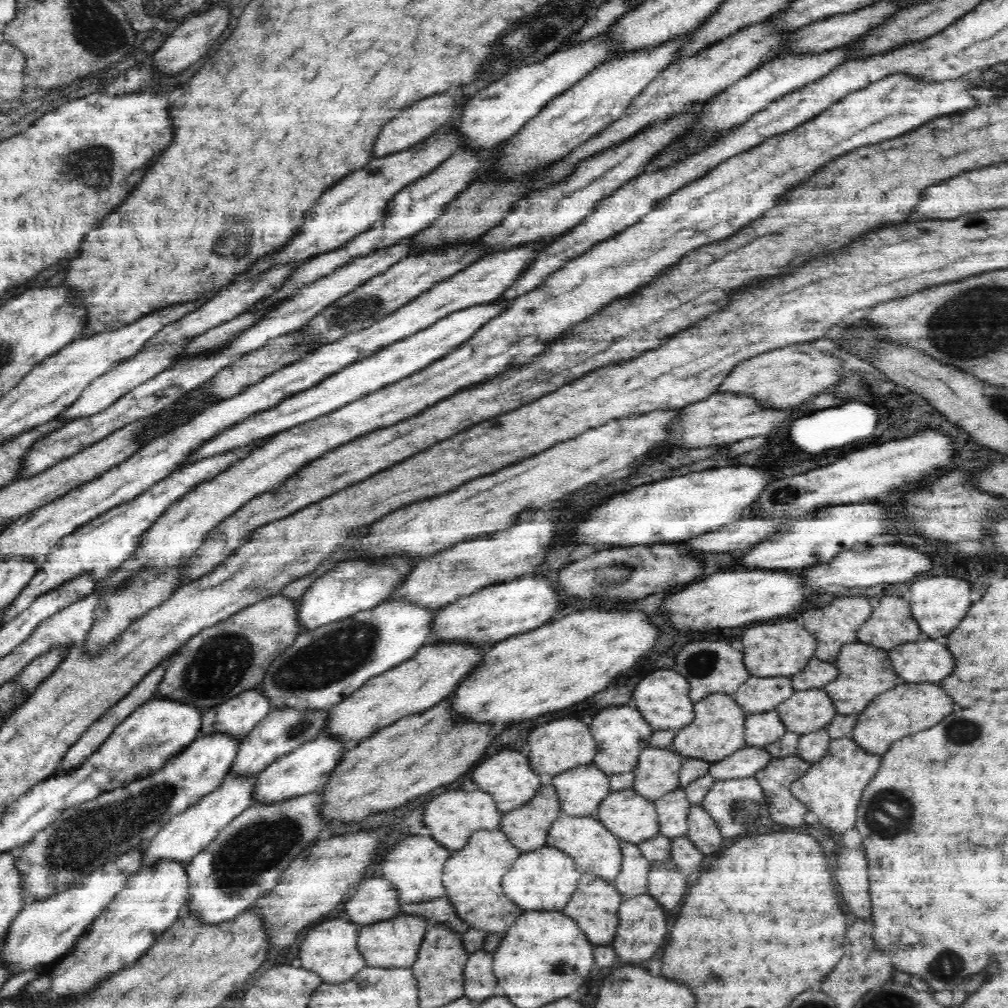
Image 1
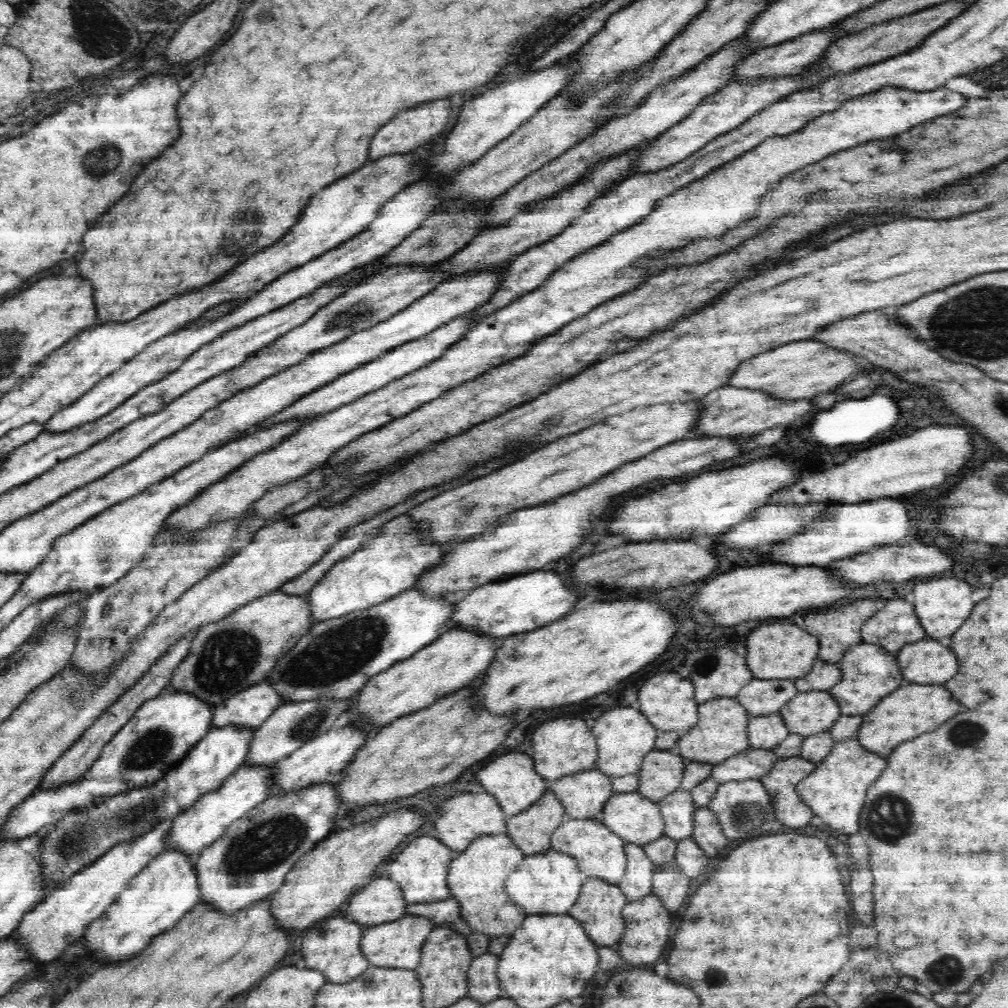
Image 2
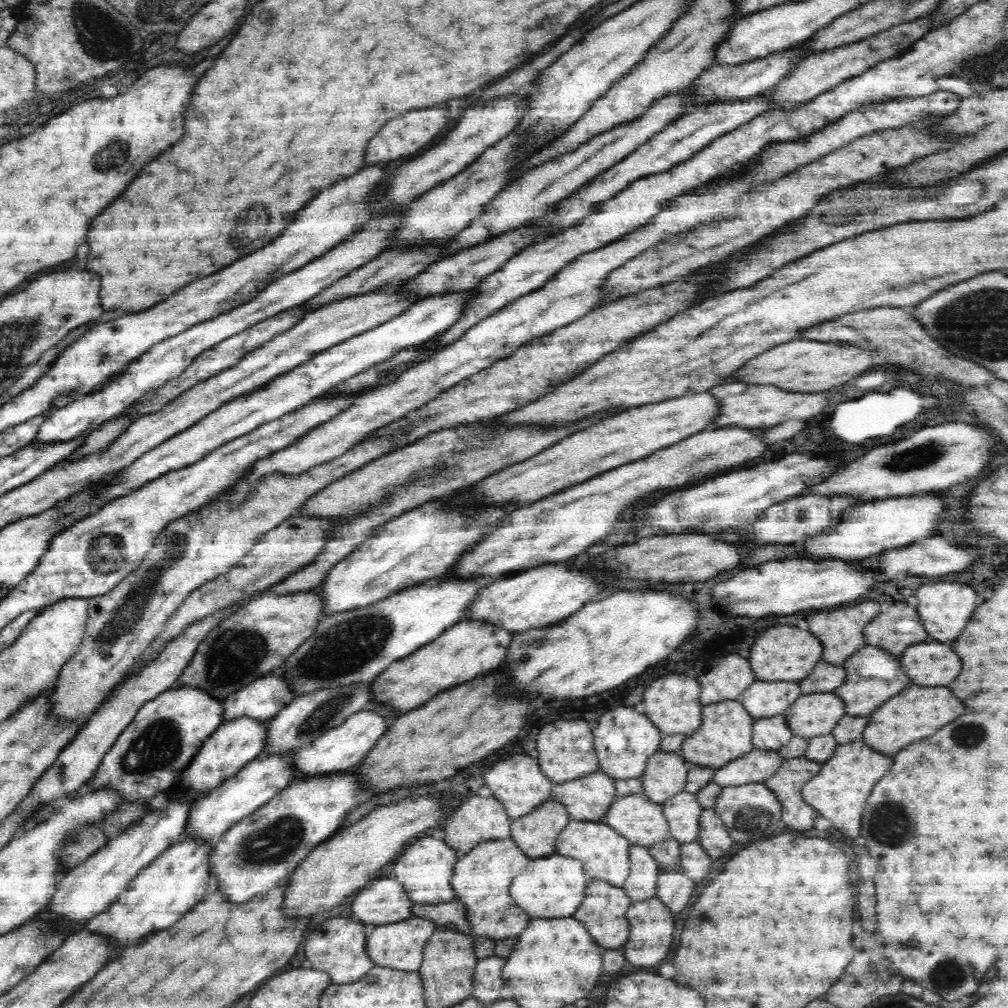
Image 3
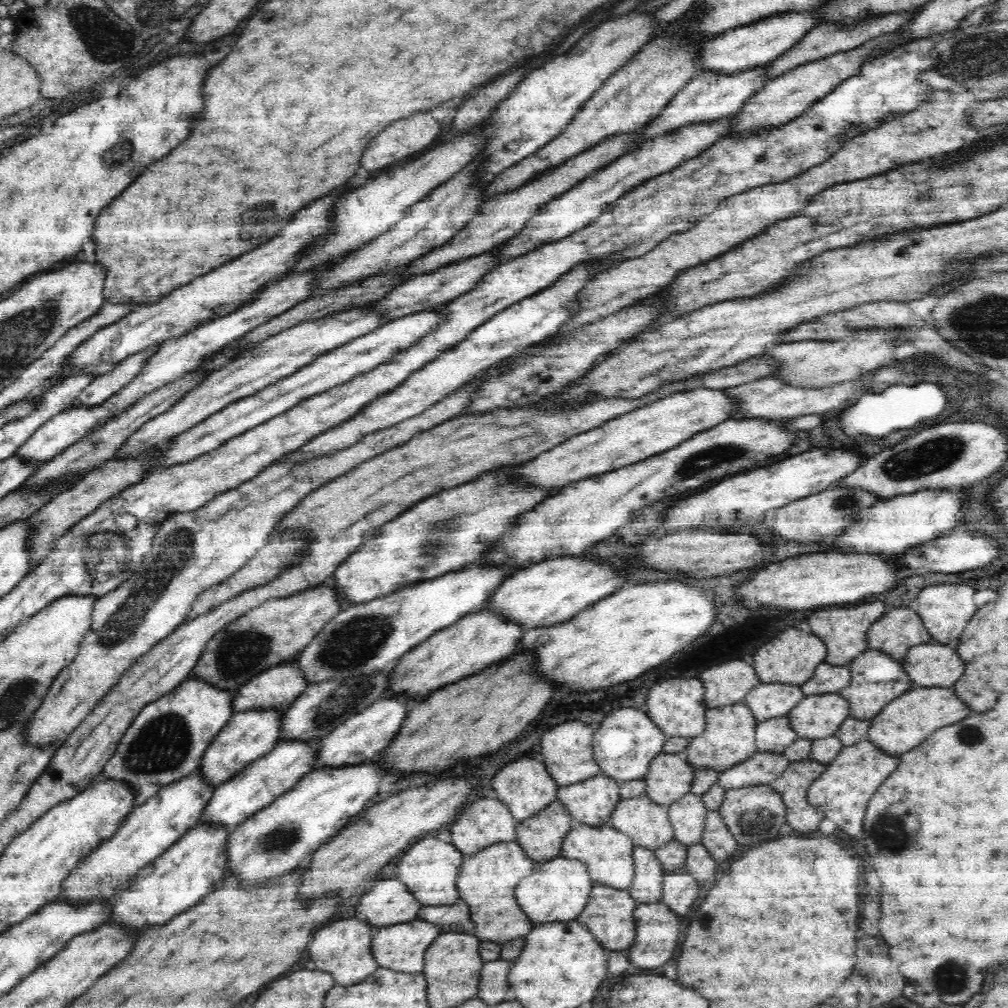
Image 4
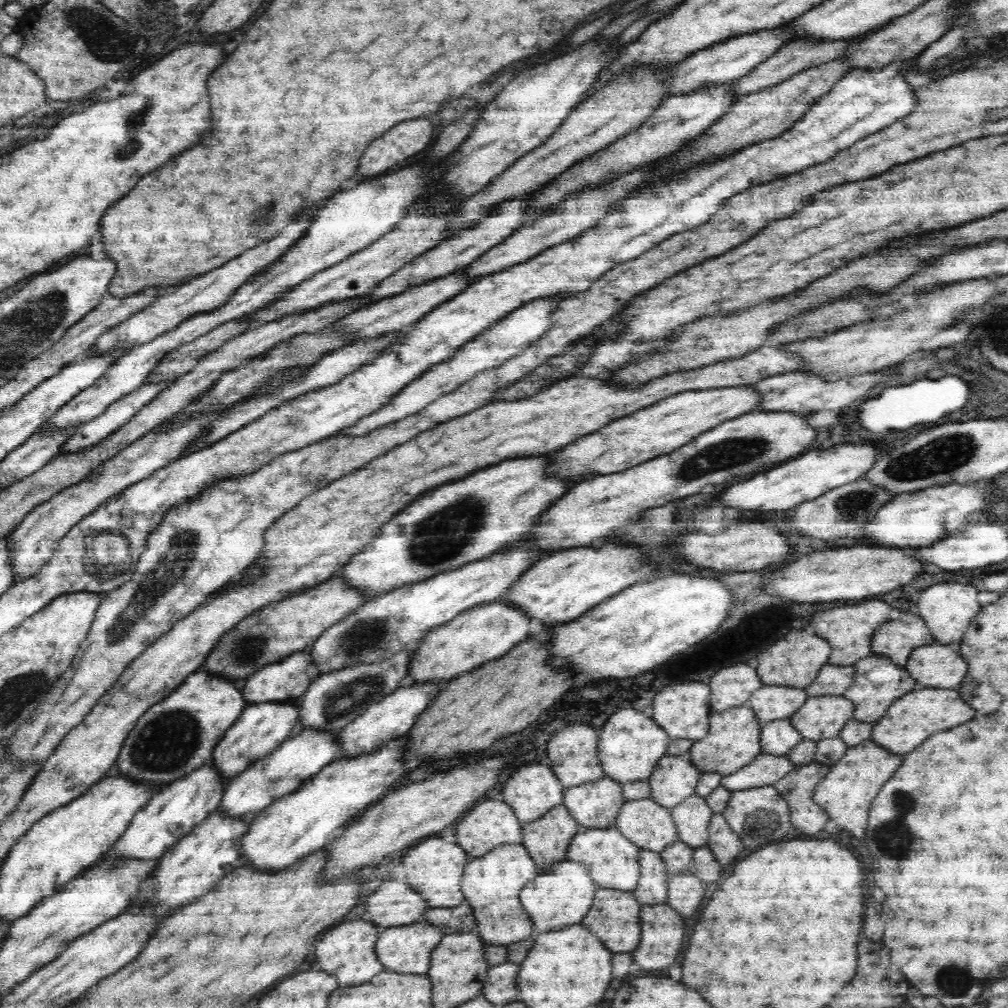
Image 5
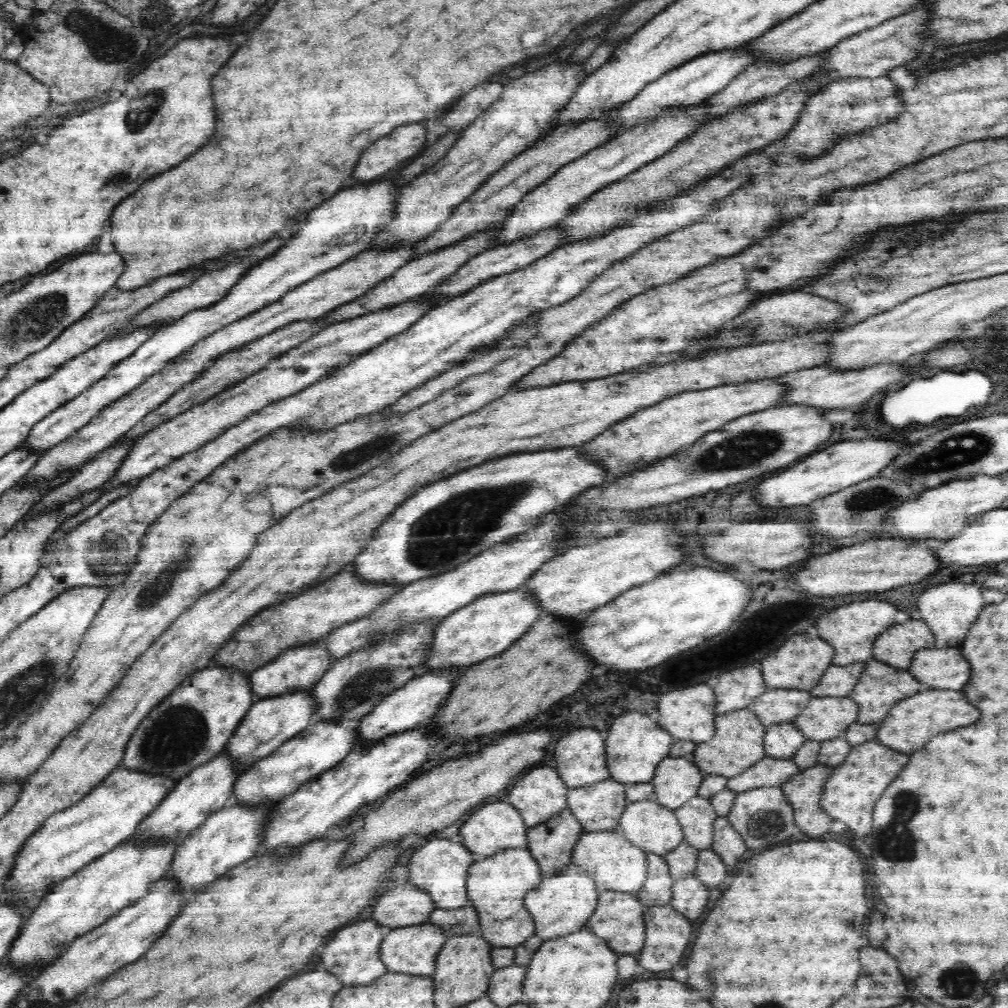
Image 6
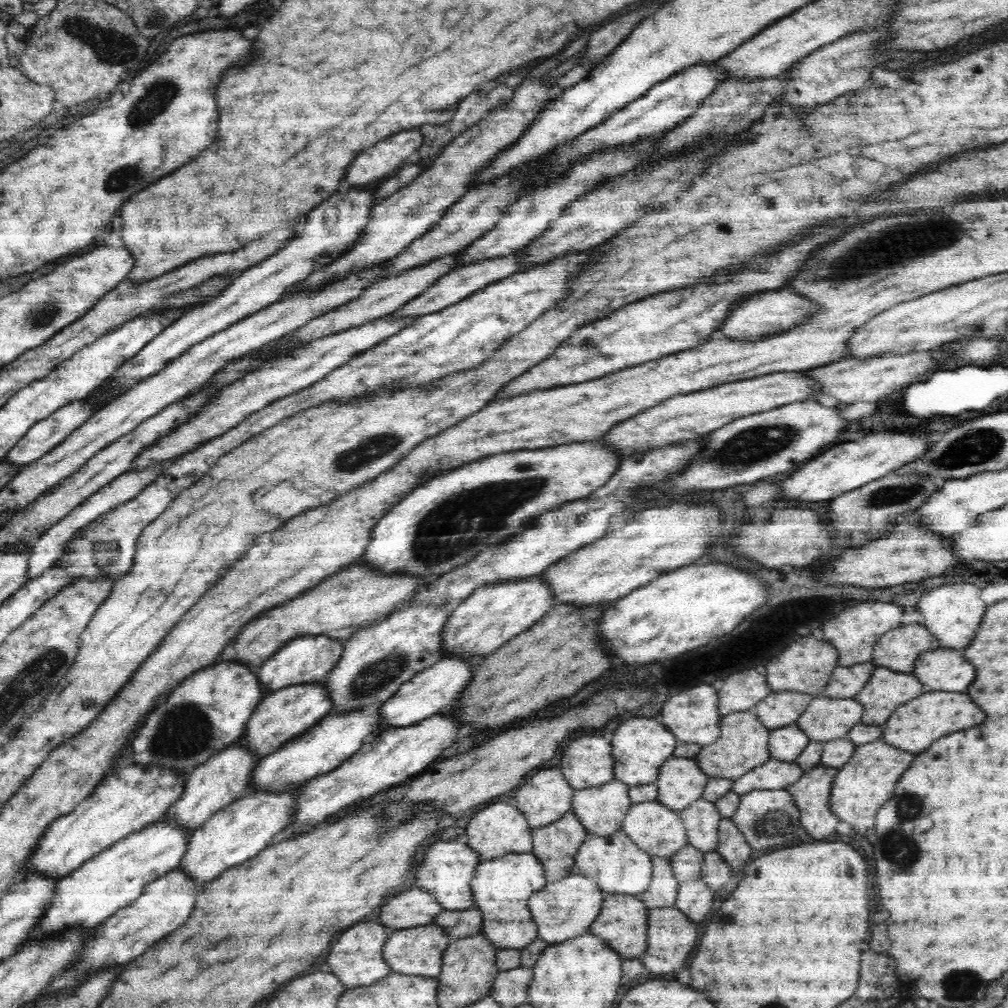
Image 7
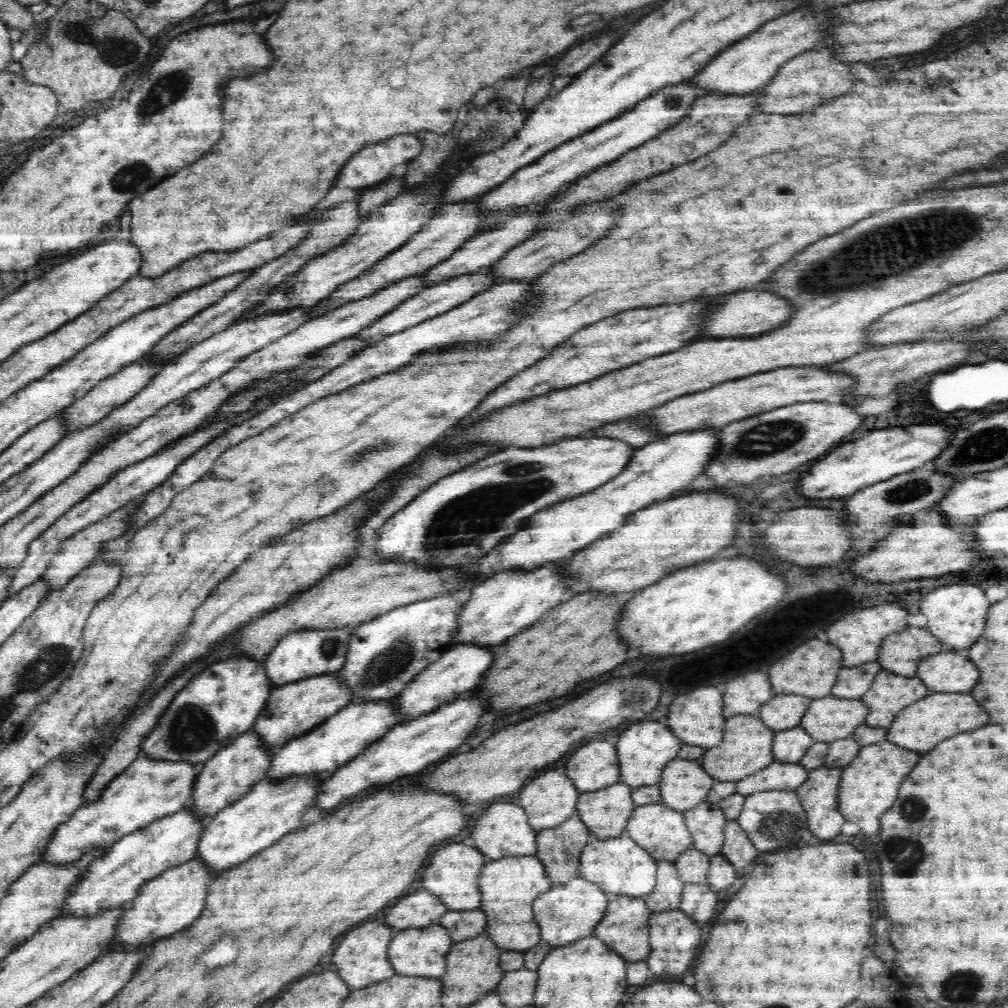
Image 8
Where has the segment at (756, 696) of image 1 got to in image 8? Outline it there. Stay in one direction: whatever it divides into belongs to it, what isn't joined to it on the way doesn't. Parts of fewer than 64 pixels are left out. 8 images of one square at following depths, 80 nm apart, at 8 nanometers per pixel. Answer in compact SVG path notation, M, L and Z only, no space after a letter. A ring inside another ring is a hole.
M786 694L786 696L772 696L756 714L766 727L773 731L796 728L806 714L807 708L813 701L808 696Z

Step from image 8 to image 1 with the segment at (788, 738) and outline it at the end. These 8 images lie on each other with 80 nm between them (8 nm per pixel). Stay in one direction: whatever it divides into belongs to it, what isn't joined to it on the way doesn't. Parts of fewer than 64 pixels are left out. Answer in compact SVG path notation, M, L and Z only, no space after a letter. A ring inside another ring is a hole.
M777 709L750 713L744 726L746 744L763 748L782 738L786 731Z

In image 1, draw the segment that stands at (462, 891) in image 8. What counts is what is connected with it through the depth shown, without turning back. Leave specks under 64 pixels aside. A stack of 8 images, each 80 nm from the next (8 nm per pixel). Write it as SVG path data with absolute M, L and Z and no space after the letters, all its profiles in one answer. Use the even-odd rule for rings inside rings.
M428 834L426 836L408 836L406 840L396 844L386 854L380 868L382 868L384 878L398 889L401 904L434 900L442 896L446 897L446 888L442 886L442 872L446 860L450 858L451 854L451 850Z

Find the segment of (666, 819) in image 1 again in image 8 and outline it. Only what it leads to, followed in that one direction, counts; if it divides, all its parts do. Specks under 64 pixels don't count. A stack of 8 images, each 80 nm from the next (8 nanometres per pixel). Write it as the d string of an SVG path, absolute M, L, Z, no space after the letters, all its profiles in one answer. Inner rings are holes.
M706 800L683 812L688 831L692 835L692 848L711 857L720 855L723 846L723 825L727 818L719 803Z

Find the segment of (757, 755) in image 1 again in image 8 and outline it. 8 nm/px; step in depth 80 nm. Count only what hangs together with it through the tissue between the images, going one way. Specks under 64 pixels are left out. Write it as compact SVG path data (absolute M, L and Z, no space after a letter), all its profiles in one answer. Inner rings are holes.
M772 762L766 768L751 773L735 785L736 793L748 797L752 793L786 790L794 791L806 780L808 770L800 763Z

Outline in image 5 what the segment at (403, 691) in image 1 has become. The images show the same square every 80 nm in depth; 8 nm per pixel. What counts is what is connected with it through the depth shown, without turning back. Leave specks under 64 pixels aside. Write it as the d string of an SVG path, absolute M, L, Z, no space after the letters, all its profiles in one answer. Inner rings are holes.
M503 599L469 608L468 611L452 619L449 623L430 630L418 644L415 655L407 665L407 674L414 682L442 682L470 672L492 659L501 658L520 644L528 634L530 618L507 606Z

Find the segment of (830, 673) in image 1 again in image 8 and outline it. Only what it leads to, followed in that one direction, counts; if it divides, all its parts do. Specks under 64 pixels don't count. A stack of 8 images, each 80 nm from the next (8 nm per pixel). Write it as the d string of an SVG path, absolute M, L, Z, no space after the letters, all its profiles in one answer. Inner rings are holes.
M878 661L840 670L838 682L836 682L834 690L832 690L832 696L838 696L838 698L862 698L870 690L870 684L874 682L874 678L880 670L883 669Z

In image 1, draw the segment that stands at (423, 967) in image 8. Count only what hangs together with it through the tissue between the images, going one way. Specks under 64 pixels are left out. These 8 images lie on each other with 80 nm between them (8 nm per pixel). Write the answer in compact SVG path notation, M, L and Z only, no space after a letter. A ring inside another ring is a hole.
M401 913L390 920L382 920L361 926L358 932L357 947L366 960L366 964L382 968L411 968L416 958L420 944L426 934L426 919L416 915Z

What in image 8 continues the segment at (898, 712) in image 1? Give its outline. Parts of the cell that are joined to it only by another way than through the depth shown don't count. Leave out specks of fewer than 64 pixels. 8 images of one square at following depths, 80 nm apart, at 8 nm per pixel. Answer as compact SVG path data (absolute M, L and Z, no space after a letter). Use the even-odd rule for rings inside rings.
M930 692L930 696L906 706L898 714L886 738L899 747L926 754L930 748L934 748L934 744L938 744L938 740L946 740L946 736L954 736L958 732L968 732L970 728L980 728L982 724L988 724L988 716L970 694Z

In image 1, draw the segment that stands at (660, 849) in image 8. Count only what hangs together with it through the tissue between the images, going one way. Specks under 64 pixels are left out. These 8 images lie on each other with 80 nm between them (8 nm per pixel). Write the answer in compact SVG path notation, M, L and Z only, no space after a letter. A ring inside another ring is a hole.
M633 788L624 791L611 791L600 804L594 814L596 818L619 839L632 843L644 842L659 834L660 823L653 801L637 794Z

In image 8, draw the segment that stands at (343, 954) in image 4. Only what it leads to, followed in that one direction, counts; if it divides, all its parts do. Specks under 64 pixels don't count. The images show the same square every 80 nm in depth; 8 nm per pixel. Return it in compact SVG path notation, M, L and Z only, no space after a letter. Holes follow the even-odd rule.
M376 922L362 924L356 930L348 932L348 936L342 940L342 944L336 948L336 952L332 956L332 962L336 964L338 974L347 987L351 990L362 989L397 974L386 956L390 936L392 936L392 930L388 926L382 926Z

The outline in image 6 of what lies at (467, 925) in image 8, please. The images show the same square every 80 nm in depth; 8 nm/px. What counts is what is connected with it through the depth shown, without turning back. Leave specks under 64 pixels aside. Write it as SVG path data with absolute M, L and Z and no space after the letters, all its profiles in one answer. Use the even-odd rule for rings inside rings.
M466 905L448 910L436 907L434 912L431 912L428 922L440 927L447 937L471 935L480 931L475 908Z

